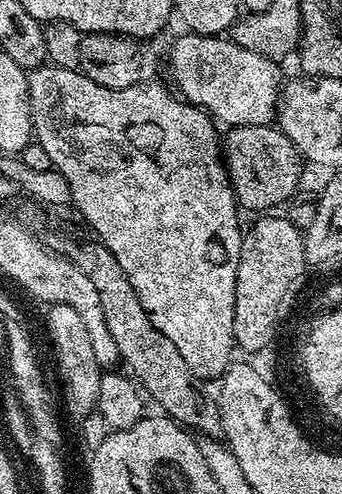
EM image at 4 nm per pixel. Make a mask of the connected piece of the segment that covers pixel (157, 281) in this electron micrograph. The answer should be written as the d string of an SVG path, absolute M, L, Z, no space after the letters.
M45 64L35 66L27 71L28 91L30 92L30 116L32 117L32 132L37 143L46 148L46 153L52 161L52 169L57 170L66 180L72 197L71 205L76 206L78 213L84 217L84 222L93 230L95 241L100 242L118 260L122 272L126 272L126 280L130 280L134 292L138 292L138 300L142 300L142 308L146 310L146 316L150 316L150 324L171 340L174 348L178 348L182 360L186 360L186 368L190 368L193 379L213 378L219 380L234 361L232 350L237 349L234 336L234 296L236 295L236 281L238 280L238 260L240 259L240 240L242 237L242 225L240 226L240 214L236 193L228 179L228 171L224 169L222 157L222 138L216 135L217 123L205 110L177 96L169 87L160 82L147 82L141 80L130 88L115 90L114 88L102 88L102 84L94 84L79 69L71 70L61 66Z

